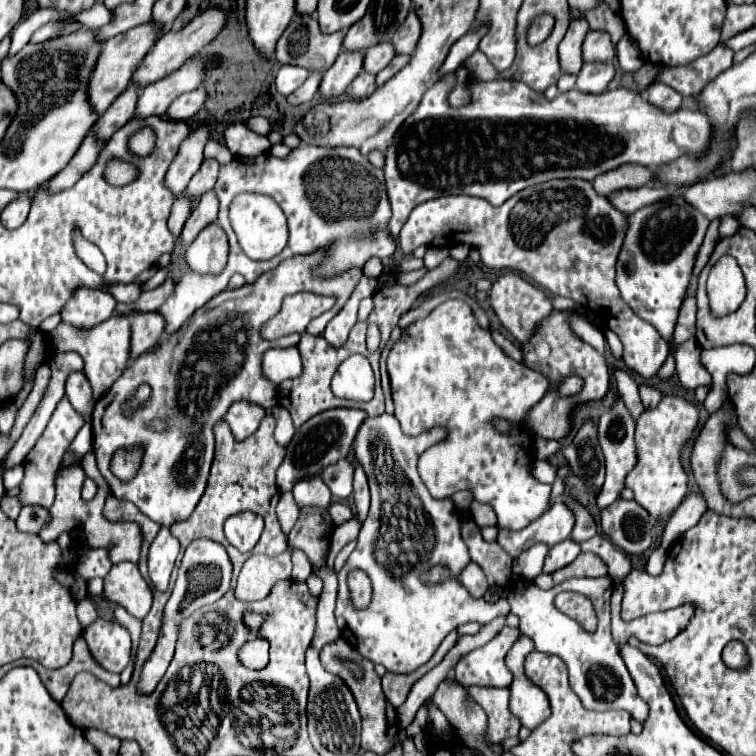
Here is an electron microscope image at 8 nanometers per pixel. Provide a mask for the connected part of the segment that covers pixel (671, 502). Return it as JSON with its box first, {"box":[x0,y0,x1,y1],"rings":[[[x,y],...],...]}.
{"box":[624,396,700,524],"rings":[[[664,396],[656,408],[644,410],[638,416],[638,430],[636,430],[636,456],[638,462],[628,472],[624,486],[634,492],[634,500],[648,510],[648,514],[656,520],[666,524],[676,508],[684,502],[688,494],[688,472],[682,466],[682,446],[692,438],[694,430],[698,428],[700,412],[694,402],[678,396]]]}

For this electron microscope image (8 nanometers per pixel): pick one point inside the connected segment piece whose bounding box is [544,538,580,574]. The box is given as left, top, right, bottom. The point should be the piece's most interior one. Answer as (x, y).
(559, 556)

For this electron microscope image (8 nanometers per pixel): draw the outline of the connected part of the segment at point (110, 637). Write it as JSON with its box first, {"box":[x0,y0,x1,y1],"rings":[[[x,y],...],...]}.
{"box":[82,618,132,674],"rings":[[[96,618],[88,628],[84,628],[82,636],[92,658],[108,672],[120,674],[128,666],[132,640],[128,630],[124,630],[118,622]]]}

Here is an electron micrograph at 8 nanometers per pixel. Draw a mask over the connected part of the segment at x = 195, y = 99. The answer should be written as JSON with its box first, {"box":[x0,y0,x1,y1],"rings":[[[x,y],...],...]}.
{"box":[168,88,208,120],"rings":[[[204,88],[186,92],[172,102],[172,106],[168,108],[168,116],[174,120],[190,120],[194,114],[198,114],[204,108],[206,98],[208,98],[208,94]]]}

